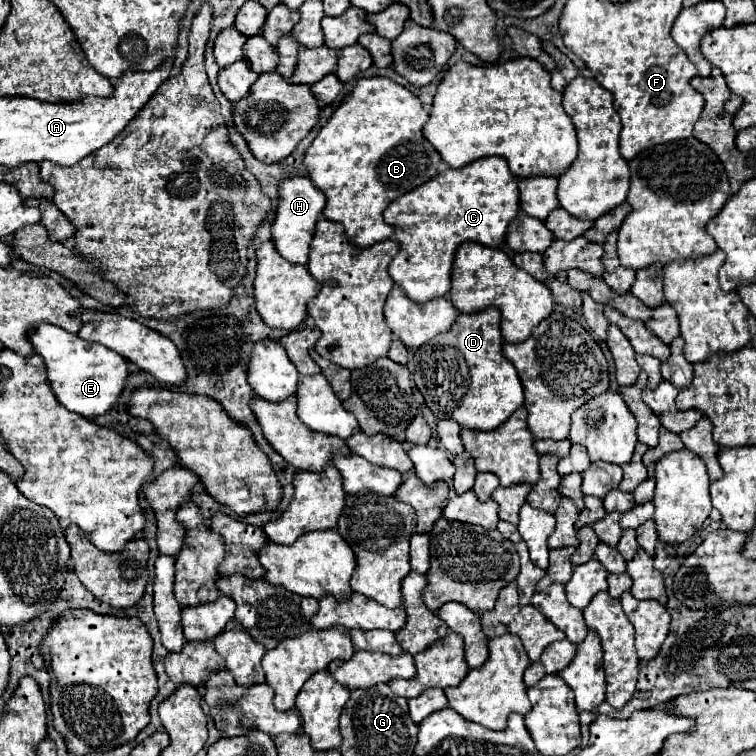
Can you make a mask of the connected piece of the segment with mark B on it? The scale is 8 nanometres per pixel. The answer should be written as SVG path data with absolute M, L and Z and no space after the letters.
M381 76L359 78L353 92L311 142L305 166L327 196L323 216L341 222L351 242L367 248L389 240L395 228L383 220L385 208L395 198L433 180L443 168L439 152L421 132L427 120L429 114L421 100L401 84Z

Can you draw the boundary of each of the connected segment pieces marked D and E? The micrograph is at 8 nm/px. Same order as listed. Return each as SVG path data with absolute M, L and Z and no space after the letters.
M497 308L461 314L451 330L423 344L413 360L413 380L439 420L451 418L461 428L471 430L495 430L523 406L523 384L515 366L503 356L501 314Z
M39 324L35 330L29 332L29 340L39 356L43 356L47 364L47 378L49 384L57 396L57 400L69 408L71 412L77 412L85 418L97 418L113 410L115 402L119 400L121 392L125 390L127 378L131 374L127 358L119 356L117 352L111 352L109 348L87 342L79 338L77 334L71 334L63 330L61 326L53 324Z

